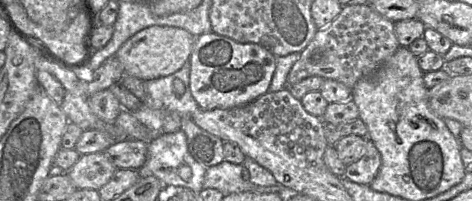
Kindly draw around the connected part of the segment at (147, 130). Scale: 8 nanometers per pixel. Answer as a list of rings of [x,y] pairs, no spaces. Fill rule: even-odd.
[[[189,60],[175,73],[145,81],[146,93],[145,103],[136,111],[123,110],[115,120],[115,125],[124,138],[140,140],[150,143],[161,136],[162,133],[162,112],[175,111],[182,118],[190,118],[199,108],[190,91],[190,62]]]

